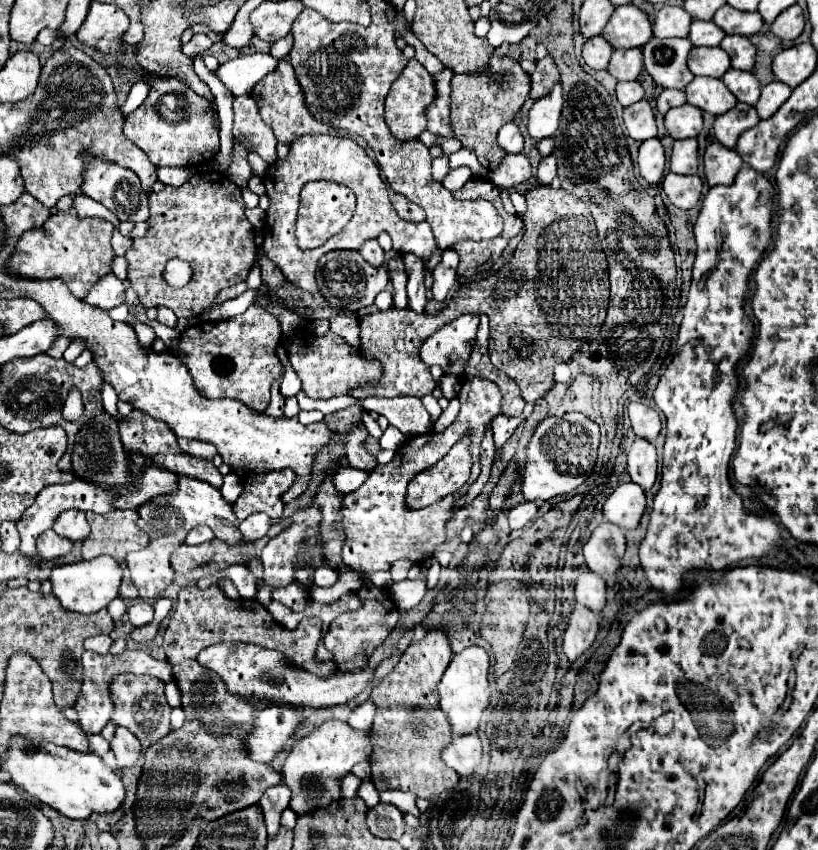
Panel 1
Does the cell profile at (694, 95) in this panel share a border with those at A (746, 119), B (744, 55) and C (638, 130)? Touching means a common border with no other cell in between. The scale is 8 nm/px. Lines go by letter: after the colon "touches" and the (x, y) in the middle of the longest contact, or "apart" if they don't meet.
A: touches (728, 110)
B: apart
C: apart

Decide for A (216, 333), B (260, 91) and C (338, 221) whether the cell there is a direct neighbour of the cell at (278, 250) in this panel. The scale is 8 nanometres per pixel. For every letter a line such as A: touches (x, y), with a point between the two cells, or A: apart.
A: apart
B: touches (308, 133)
C: touches (299, 207)

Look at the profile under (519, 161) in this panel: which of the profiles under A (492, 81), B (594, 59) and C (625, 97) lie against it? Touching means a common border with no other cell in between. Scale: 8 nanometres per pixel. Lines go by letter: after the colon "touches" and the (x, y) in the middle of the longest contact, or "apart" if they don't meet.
A: touches (497, 165)
B: apart
C: apart

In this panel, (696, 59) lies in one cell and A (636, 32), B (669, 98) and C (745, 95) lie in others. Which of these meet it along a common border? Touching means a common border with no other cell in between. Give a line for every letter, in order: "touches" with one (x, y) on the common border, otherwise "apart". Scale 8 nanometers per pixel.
A: apart
B: apart
C: touches (725, 71)

